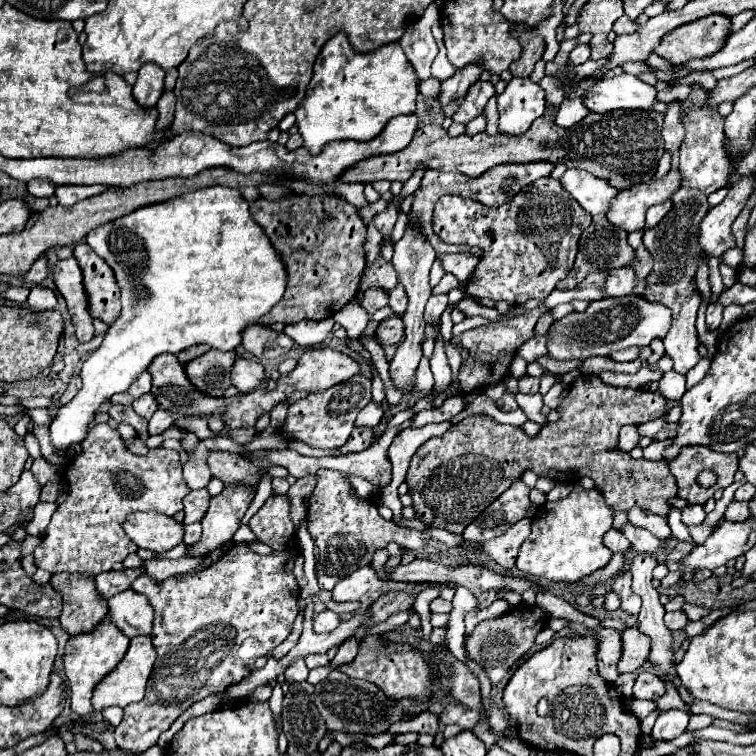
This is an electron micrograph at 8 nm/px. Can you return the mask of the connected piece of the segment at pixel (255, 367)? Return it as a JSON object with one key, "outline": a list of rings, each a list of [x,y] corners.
{"outline":[[[236,359],[234,367],[230,371],[230,379],[232,379],[232,385],[240,393],[248,393],[262,383],[264,367],[254,359],[250,359],[250,361],[248,359]]]}

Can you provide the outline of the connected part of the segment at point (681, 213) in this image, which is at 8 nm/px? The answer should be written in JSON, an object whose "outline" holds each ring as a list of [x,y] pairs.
{"outline":[[[690,85],[692,93],[680,101],[682,111],[686,115],[680,115],[680,121],[686,129],[684,141],[680,145],[680,173],[682,173],[682,187],[670,197],[672,209],[652,229],[644,231],[644,247],[650,251],[654,259],[654,267],[646,277],[646,291],[644,299],[648,301],[660,301],[672,309],[674,323],[670,333],[666,335],[666,353],[674,361],[674,371],[686,375],[688,369],[692,369],[698,361],[698,333],[694,327],[698,307],[702,303],[698,285],[696,285],[696,271],[700,259],[706,259],[708,255],[702,251],[698,243],[698,223],[708,213],[708,195],[726,187],[730,183],[730,175],[736,173],[738,161],[724,149],[726,133],[724,133],[724,117],[716,111],[716,107],[710,107],[706,103],[708,89],[702,85]]]}

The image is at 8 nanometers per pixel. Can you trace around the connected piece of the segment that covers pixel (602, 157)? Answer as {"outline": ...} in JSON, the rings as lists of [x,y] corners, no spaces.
{"outline":[[[608,111],[604,115],[588,113],[580,123],[570,129],[554,125],[546,117],[538,117],[532,127],[522,135],[488,135],[486,131],[478,135],[458,135],[450,137],[438,123],[422,123],[414,133],[412,143],[398,153],[376,155],[362,159],[348,167],[338,181],[342,183],[374,183],[378,179],[388,181],[408,181],[418,167],[434,171],[458,171],[470,175],[472,179],[486,173],[488,169],[502,163],[532,163],[532,161],[550,161],[554,165],[564,163],[566,167],[576,167],[592,173],[594,177],[606,179],[616,189],[626,189],[636,183],[650,181],[656,173],[658,161],[664,155],[662,141],[662,113],[656,111]]]}

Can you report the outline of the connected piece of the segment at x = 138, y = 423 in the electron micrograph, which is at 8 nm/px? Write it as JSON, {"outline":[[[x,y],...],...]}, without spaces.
{"outline":[[[110,405],[110,407],[108,407],[108,415],[110,415],[112,419],[116,419],[116,421],[130,423],[136,431],[140,431],[140,435],[144,437],[144,441],[148,439],[148,431],[146,431],[148,421],[140,419],[140,417],[132,411],[132,407],[130,407],[130,405]]]}

